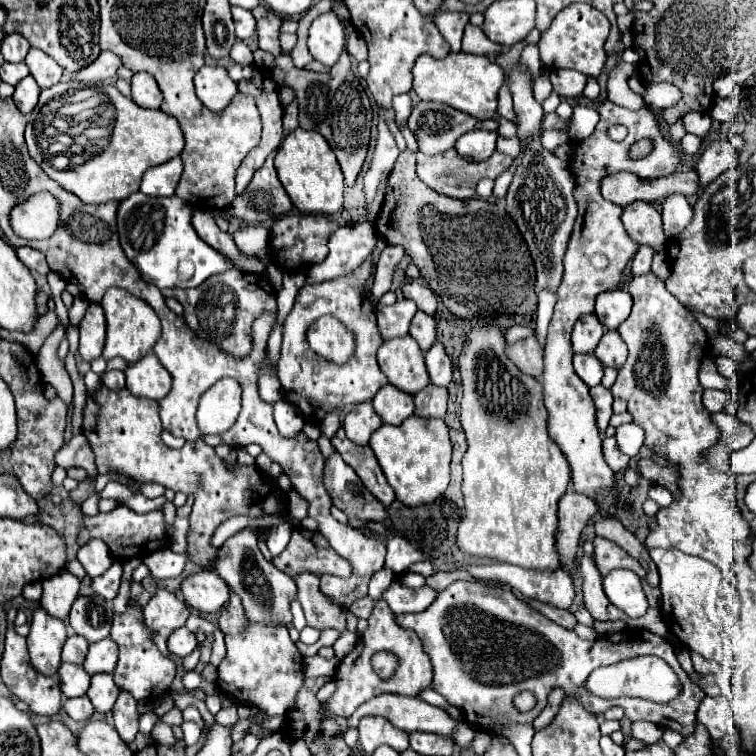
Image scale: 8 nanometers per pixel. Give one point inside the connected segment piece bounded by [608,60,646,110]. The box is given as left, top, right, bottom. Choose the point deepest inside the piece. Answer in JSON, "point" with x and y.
{"point":[618,92]}

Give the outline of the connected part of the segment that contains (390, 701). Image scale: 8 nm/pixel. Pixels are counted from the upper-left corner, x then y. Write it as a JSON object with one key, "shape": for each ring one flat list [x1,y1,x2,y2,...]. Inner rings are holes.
{"shape":[[398,694,376,696,376,698,372,698,372,700,368,700,368,702,364,702,362,706,356,708,356,712,348,718,348,728,356,728,360,718,364,718,364,716,384,716,386,720,390,720,396,728,400,728,404,732,420,730,420,732,432,732,432,734,440,734,440,736,446,736,446,738,454,740,456,722,450,718,450,714,442,708,430,706,428,702,424,702,420,698,408,698,408,696,398,696]]}

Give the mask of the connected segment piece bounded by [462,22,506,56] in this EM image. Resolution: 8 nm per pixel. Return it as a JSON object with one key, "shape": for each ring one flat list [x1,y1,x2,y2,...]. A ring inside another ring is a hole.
{"shape":[[468,22,468,26,464,28,464,38,462,38,462,50,464,52,472,52,472,54,494,54,498,56,498,52,506,52,504,46,494,44,492,40,486,38,486,34,482,32,480,26,474,26]]}

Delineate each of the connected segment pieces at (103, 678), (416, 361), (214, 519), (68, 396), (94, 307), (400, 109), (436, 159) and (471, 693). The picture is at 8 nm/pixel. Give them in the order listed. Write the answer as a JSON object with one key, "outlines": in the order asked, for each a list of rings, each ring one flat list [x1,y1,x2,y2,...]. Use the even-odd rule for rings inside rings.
{"outlines":[[[98,674,98,676,92,676,92,684,88,688,88,698,90,702,94,704,94,708,98,712,110,712,116,698,118,698,118,686,114,684,112,676,106,676,106,674]],[[410,334,384,342,382,348,378,350,378,364,380,364,382,372,388,376,388,382,408,394,416,394,426,384,430,384,430,376,428,376,428,370,424,364,424,352,418,348,416,340]],[[100,386,94,392,86,392,84,406,84,436,90,442,90,448,96,456,98,474,118,474,130,478,126,484,134,494,140,492,140,486,146,482,162,484,164,488,172,488,174,492,186,495,194,494,194,506,190,512,190,528,188,528,188,558,202,570,210,570,216,560,218,548,210,544,214,530,224,522,224,516,282,516,290,526,294,520,286,510,286,496,276,488,272,480,268,480,256,466,240,466,228,468,224,460,218,458,216,450,208,444,186,442,182,450,168,448,158,436,156,428,162,428,158,416,158,402,136,398,128,390,112,392]],[[58,322,58,326,46,338,44,346,38,352,38,368,42,372,44,382,50,384,56,390,58,398,64,404,70,406,72,404,72,382,68,378,64,362,58,360,58,356,56,356,56,348,58,348,58,344,60,344,62,338,64,338,64,326,62,326,62,322]],[[90,304,80,322,80,356,88,362,102,354,106,340,106,318,100,304]],[[408,94,394,96,395,123,397,125,407,122,410,110,412,110,412,100]],[[450,148,448,152,442,152,438,156,426,156,426,154,418,152,416,160,418,160,418,176,426,186,430,186,432,190,436,190,444,196,452,196,452,198,460,198,460,200,476,196,478,180,496,178,508,168,508,156,502,152,494,152,488,160,482,160,482,162,468,162,456,152,456,148]],[[462,580,438,592,436,600,424,612,394,616,394,620,400,628,408,628,418,634,424,652,430,656,434,666,432,688,450,704,464,710,466,720,476,730,486,730,490,722,532,722,546,706,546,698,556,686,564,688,570,696,578,694,582,706,594,714,620,706,624,708,624,716,632,722,646,720,662,728,672,728,684,738,692,736,696,730,694,712,702,700,702,690,678,664,672,644,656,634,626,628,618,634,602,636,592,642,582,640,574,630,566,630,530,608,512,590],[638,654,654,654,676,670,678,680,682,682,682,696,678,696,678,700,672,700,670,704,650,704,648,700,638,698,606,700,596,698,582,688,592,670],[518,692,532,692,536,696,536,706,530,712,518,712,514,708,514,696]]]}

